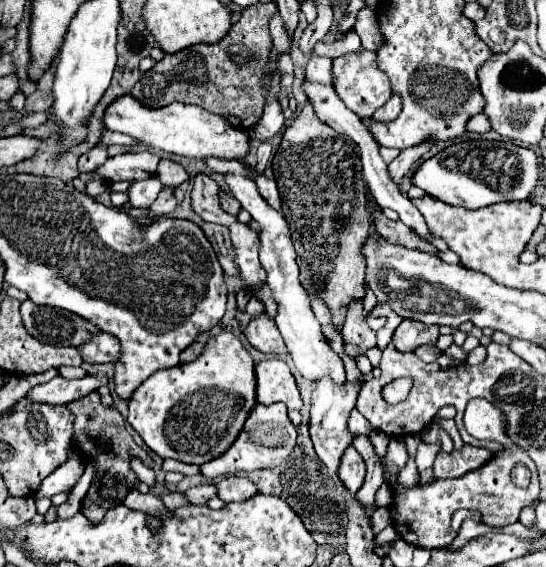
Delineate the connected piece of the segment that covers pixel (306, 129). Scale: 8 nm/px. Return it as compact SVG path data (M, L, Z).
M305 106L297 118L283 130L281 144L273 156L273 174L281 196L281 214L285 216L289 228L291 228L291 240L297 252L297 264L299 264L299 282L303 288L307 288L309 298L315 294L321 294L325 290L325 304L333 316L335 330L341 330L345 320L345 308L351 304L351 300L363 300L365 298L365 286L363 286L363 274L365 274L365 260L361 256L363 242L369 236L369 214L365 210L365 182L359 168L359 148L345 138L333 132L327 124L319 122L315 116L313 106Z

